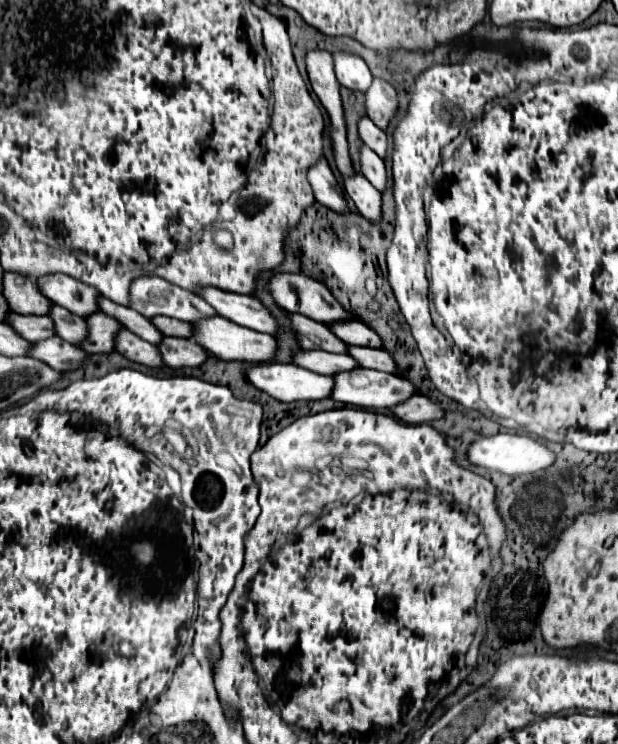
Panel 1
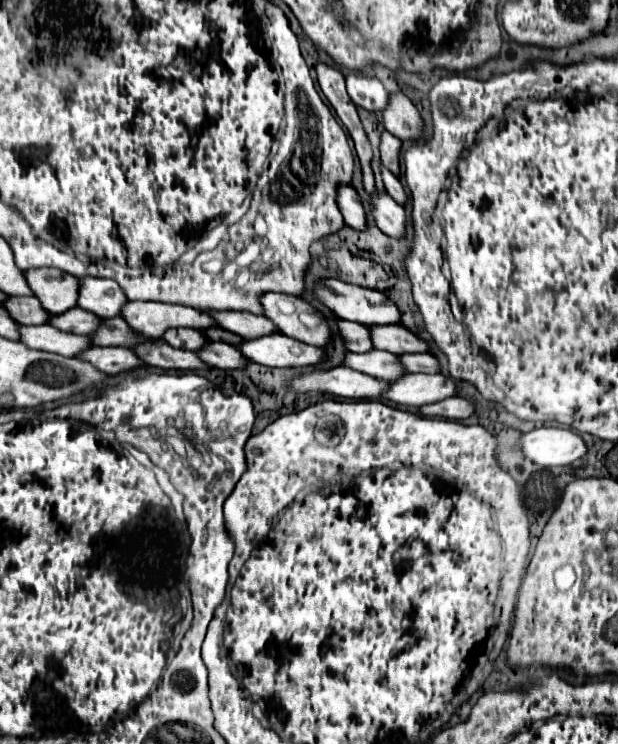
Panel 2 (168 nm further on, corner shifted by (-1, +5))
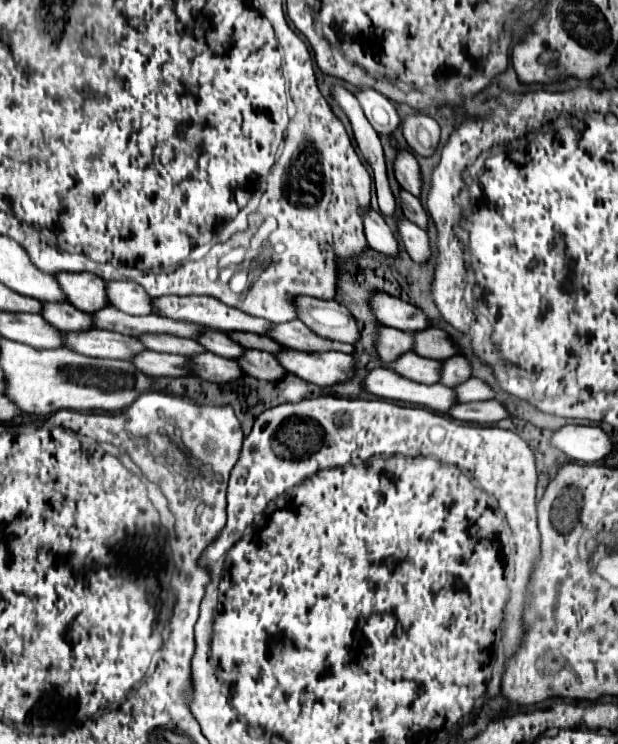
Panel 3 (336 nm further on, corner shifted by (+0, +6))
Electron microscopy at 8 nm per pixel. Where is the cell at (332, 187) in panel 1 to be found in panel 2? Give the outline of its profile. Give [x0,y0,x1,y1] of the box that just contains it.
[338,185,368,231]

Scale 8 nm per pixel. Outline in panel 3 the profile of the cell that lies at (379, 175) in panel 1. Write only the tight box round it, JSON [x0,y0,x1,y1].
[399,190,427,228]

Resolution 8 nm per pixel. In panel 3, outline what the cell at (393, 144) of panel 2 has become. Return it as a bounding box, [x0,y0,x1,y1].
[393,150,421,196]

